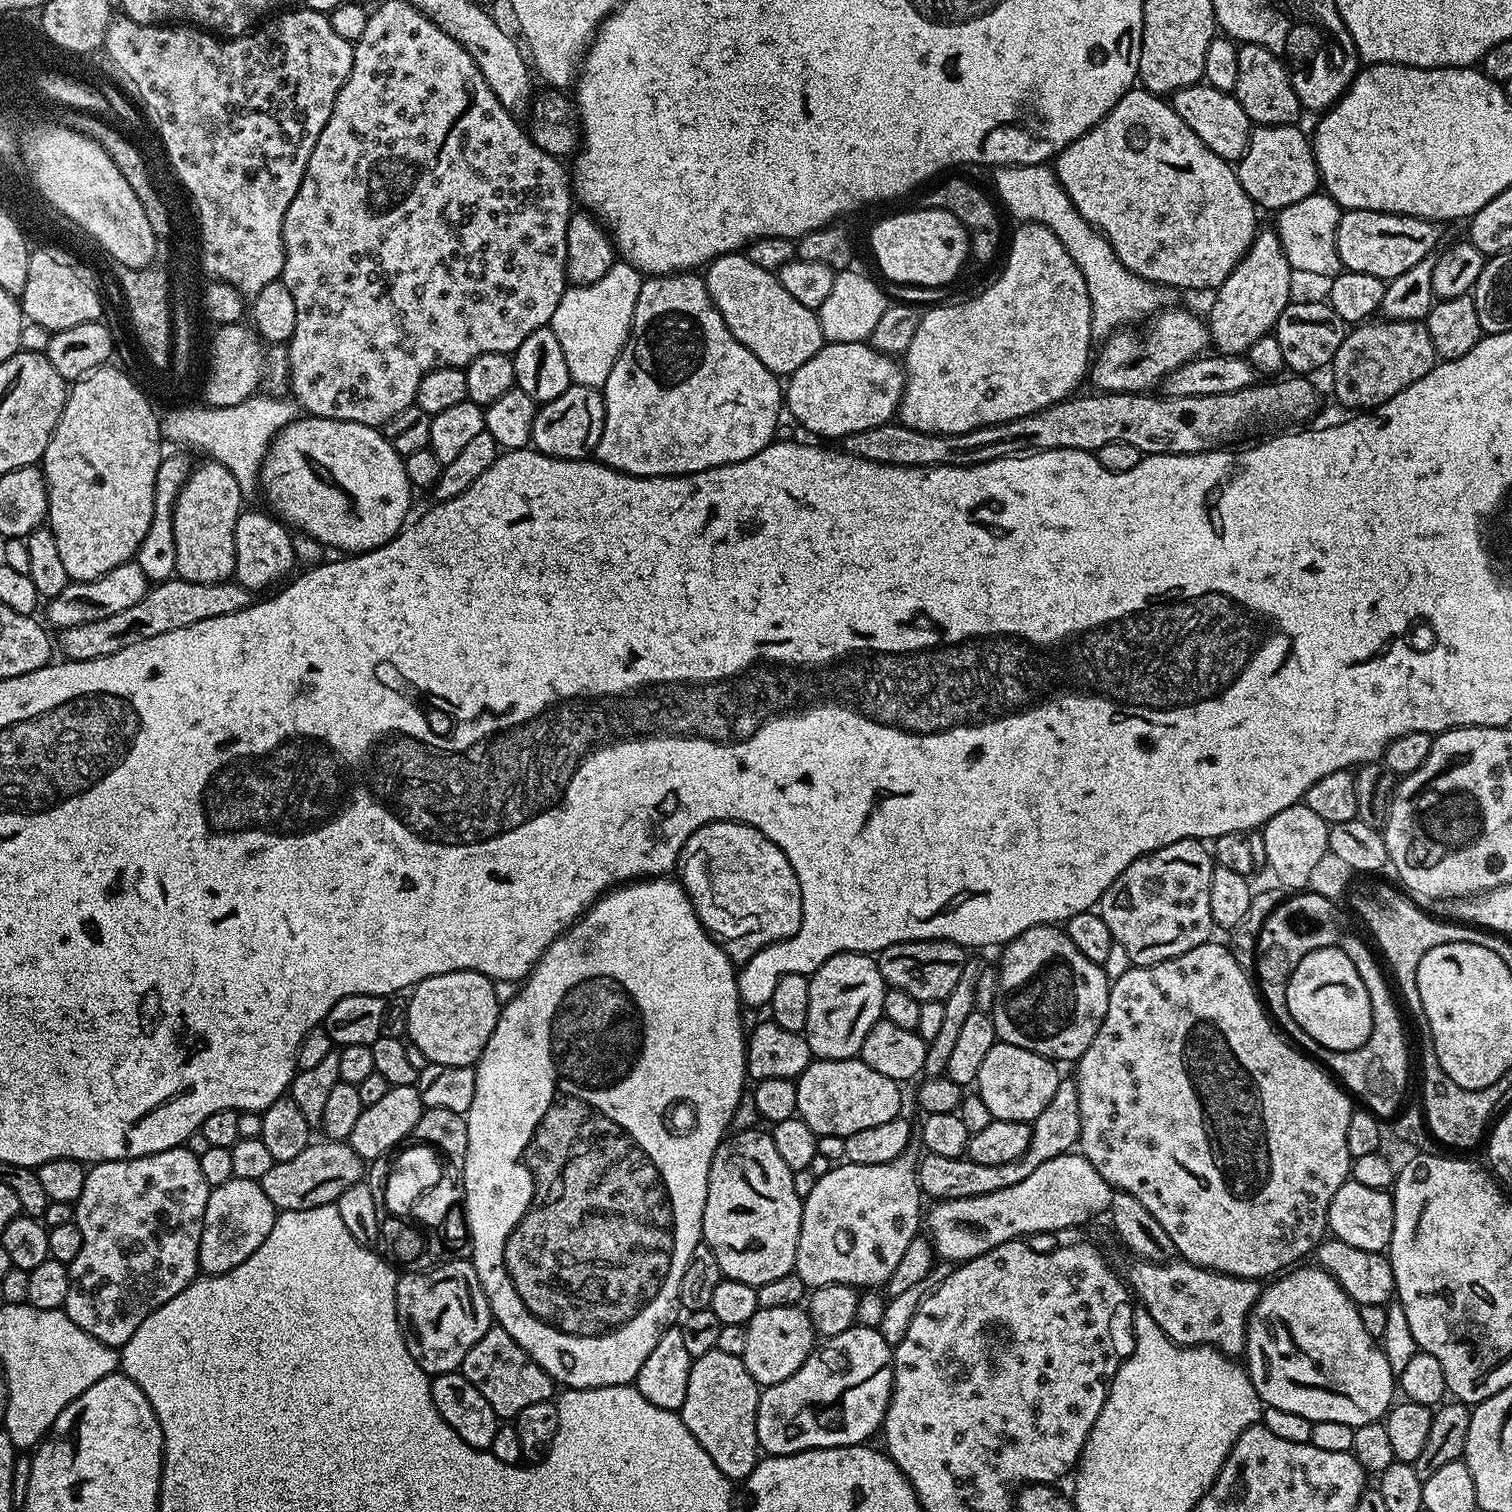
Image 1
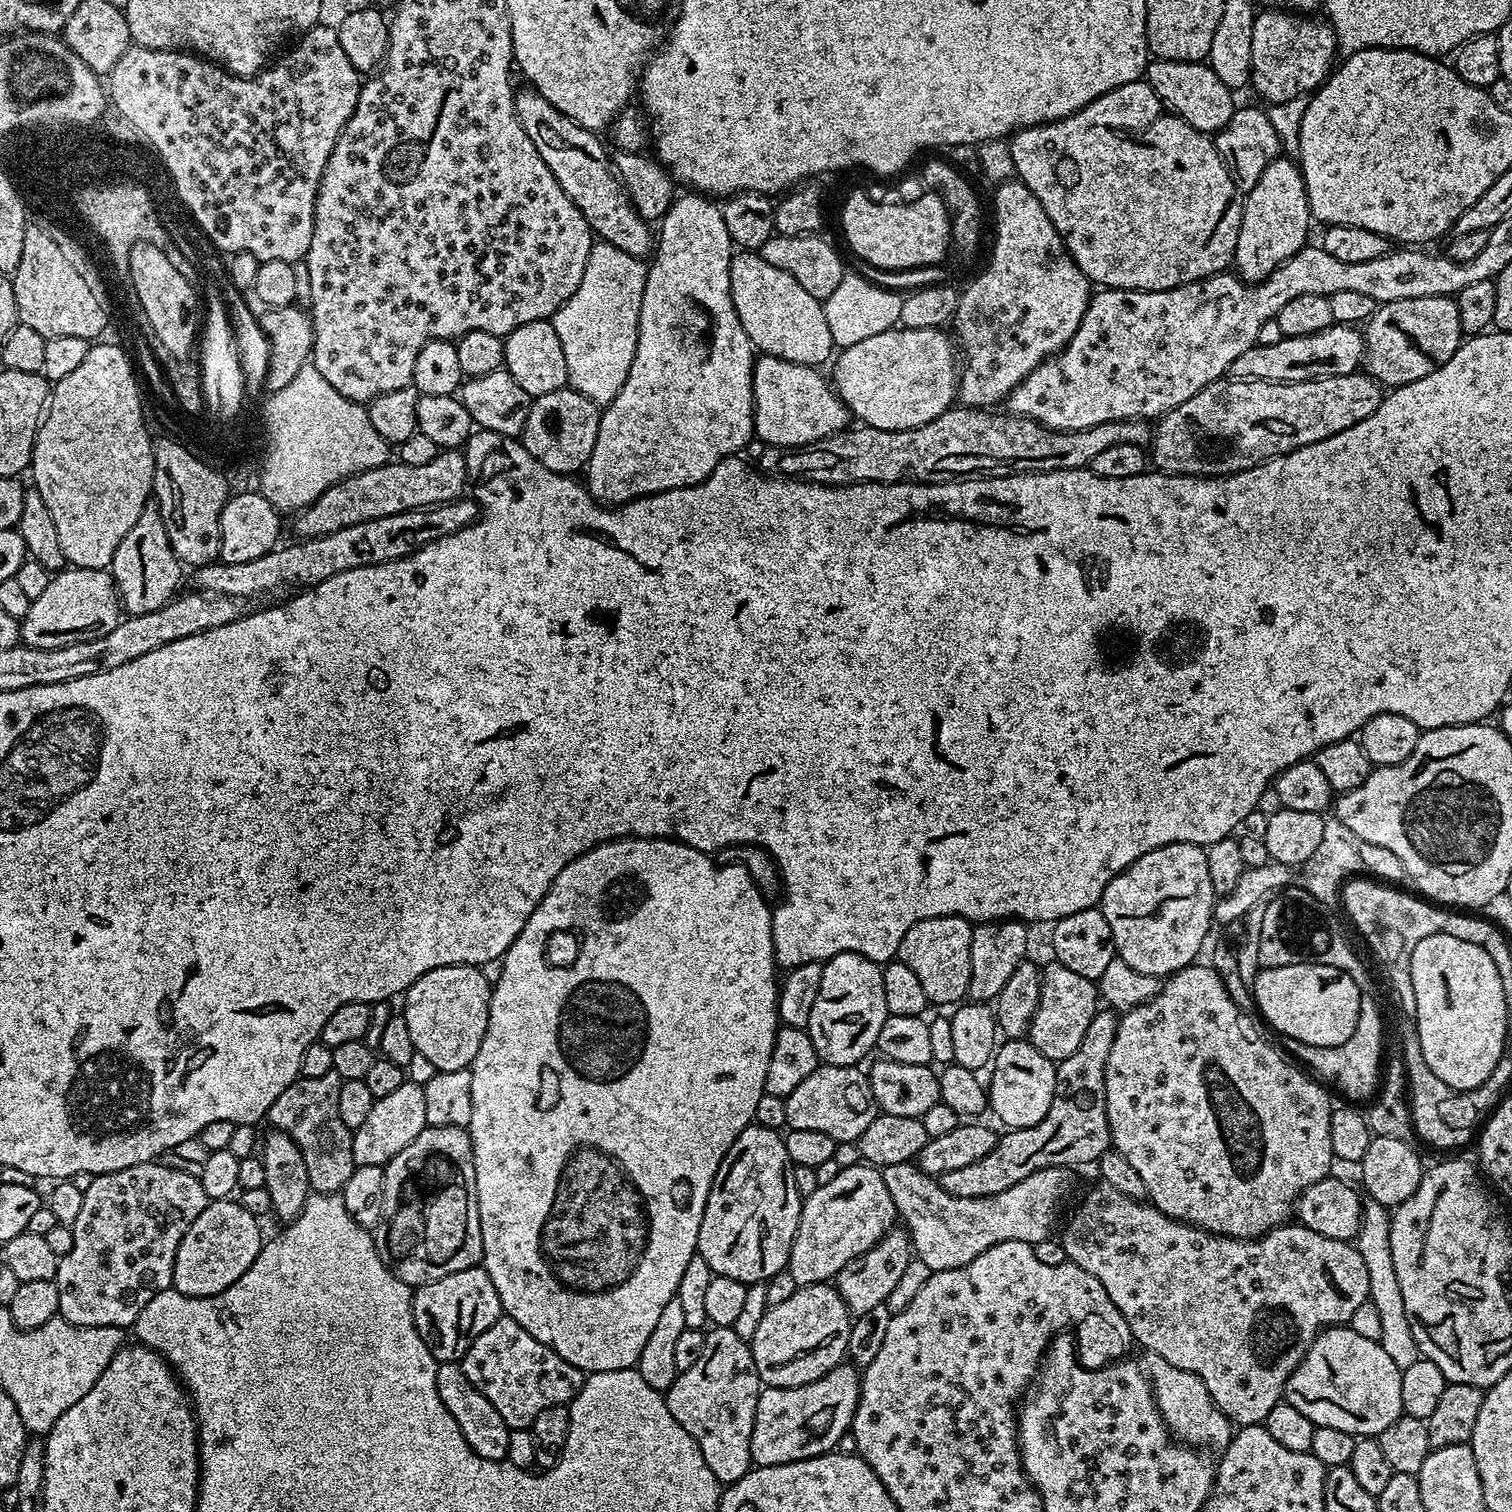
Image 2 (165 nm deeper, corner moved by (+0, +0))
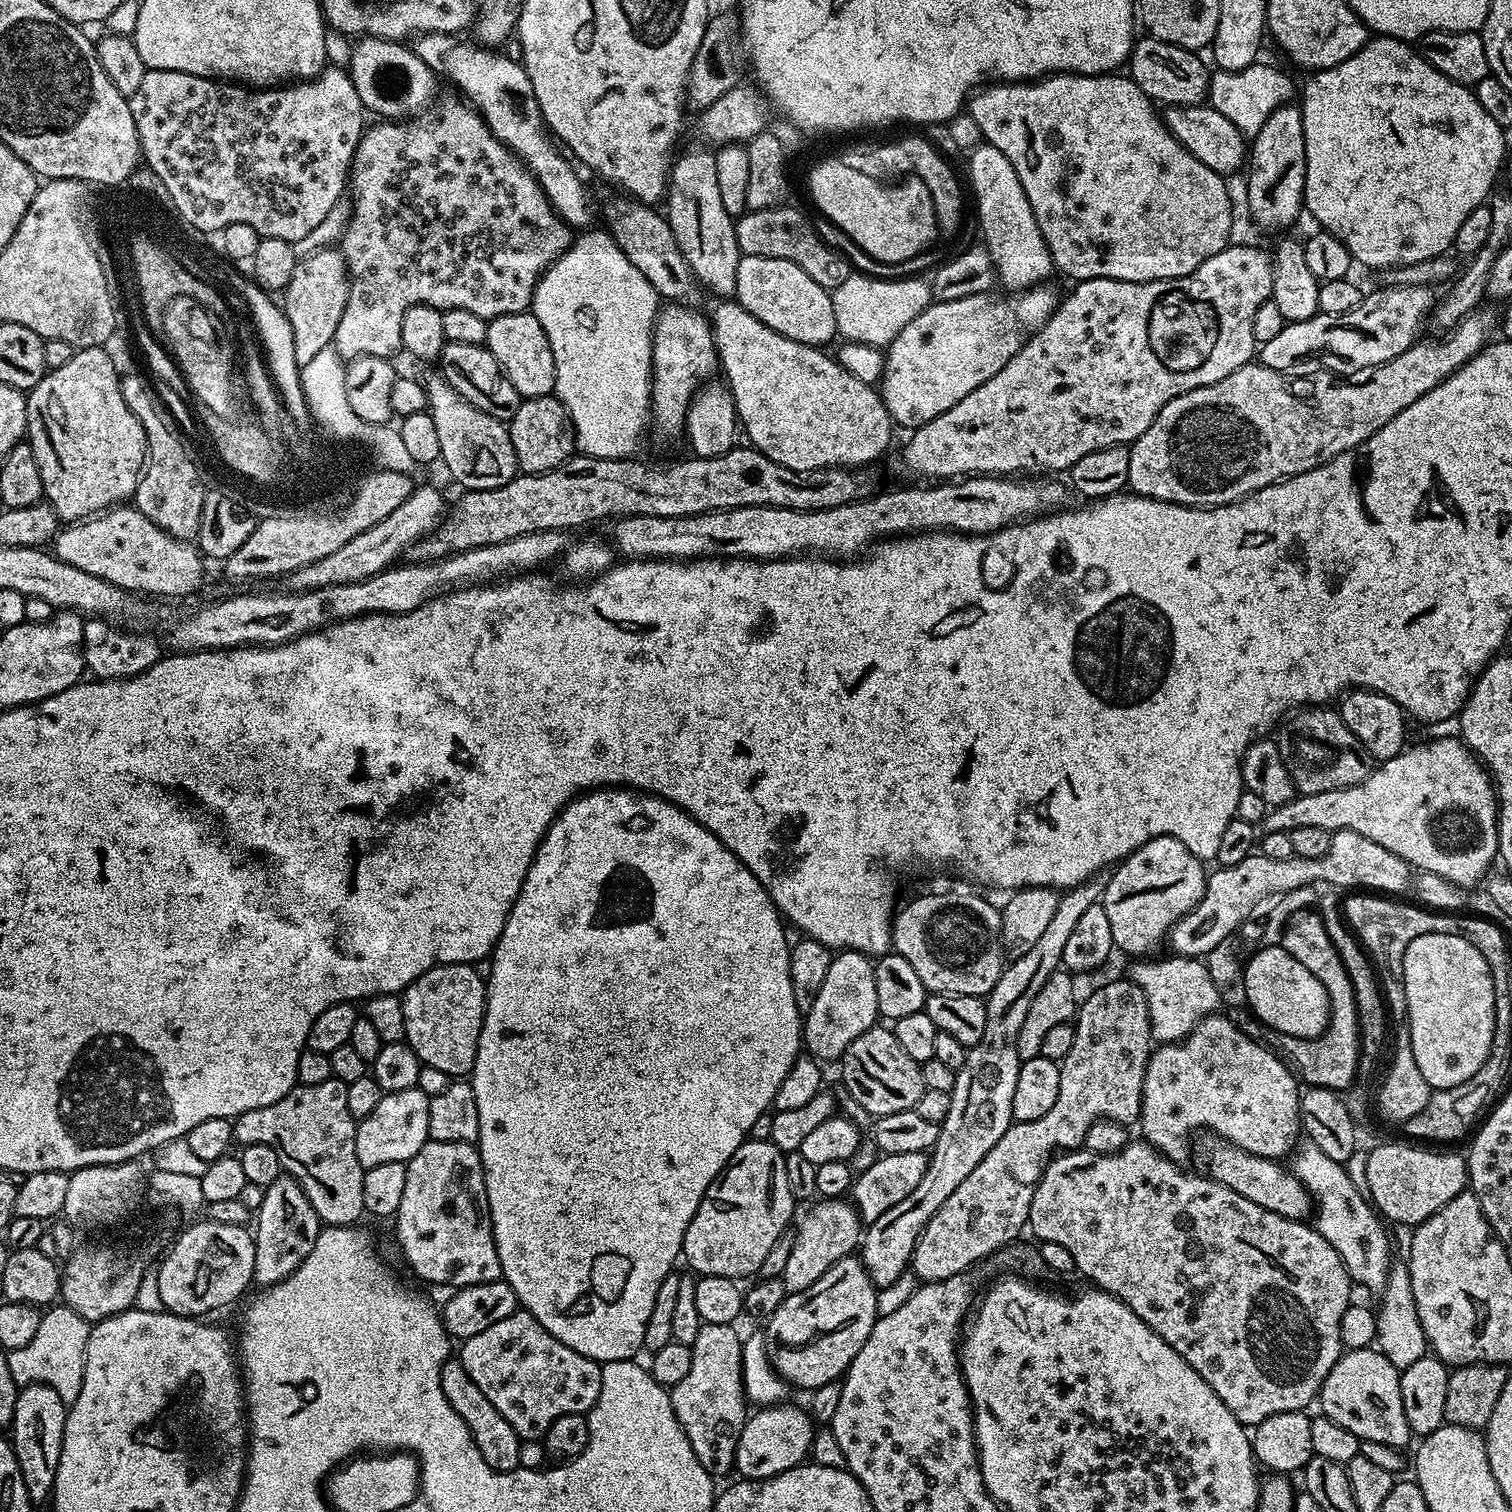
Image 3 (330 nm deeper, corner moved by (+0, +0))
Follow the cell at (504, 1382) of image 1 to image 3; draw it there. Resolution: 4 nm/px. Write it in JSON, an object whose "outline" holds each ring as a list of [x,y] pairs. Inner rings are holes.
{"outline":[[[523,1310],[502,1318],[502,1322],[494,1322],[494,1326],[486,1326],[482,1334],[474,1334],[469,1340],[459,1345],[458,1359],[466,1366],[466,1374],[474,1378],[474,1386],[490,1398],[494,1410],[514,1426],[521,1440],[543,1441],[546,1430],[554,1422],[554,1418],[562,1418],[562,1414],[587,1414],[598,1402],[598,1394],[604,1390],[604,1369],[601,1361],[591,1360],[578,1350],[570,1350],[566,1342],[558,1342],[550,1330],[546,1330],[534,1318]]]}

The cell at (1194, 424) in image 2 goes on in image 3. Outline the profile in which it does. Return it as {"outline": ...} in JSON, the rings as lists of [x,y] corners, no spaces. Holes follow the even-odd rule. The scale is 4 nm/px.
{"outline":[[[1477,310],[1447,329],[1441,340],[1417,339],[1416,343],[1398,354],[1398,358],[1347,374],[1321,370],[1287,376],[1259,362],[1243,364],[1234,370],[1234,374],[1226,374],[1226,378],[1210,386],[1190,390],[1162,406],[1152,425],[1130,445],[1128,488],[1135,495],[1171,504],[1215,506],[1233,504],[1280,480],[1306,474],[1306,470],[1314,470],[1338,454],[1366,442],[1366,438],[1382,430],[1394,414],[1402,414],[1410,402],[1418,402],[1422,394],[1430,394],[1434,386],[1450,378],[1450,374],[1470,362],[1470,358],[1490,343],[1491,336],[1488,335],[1492,328],[1494,332],[1491,314]]]}

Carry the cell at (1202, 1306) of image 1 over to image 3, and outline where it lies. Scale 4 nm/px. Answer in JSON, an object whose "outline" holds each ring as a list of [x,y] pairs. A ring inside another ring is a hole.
{"outline":[[[1129,1142],[1114,1154],[1068,1150],[1053,1156],[1036,1184],[1034,1198],[1030,1198],[1027,1222],[1030,1232],[1032,1228],[1037,1241],[1045,1240],[1062,1246],[1074,1258],[1079,1275],[1092,1280],[1088,1282],[1103,1292],[1109,1292],[1111,1296],[1126,1302],[1126,1306],[1130,1306],[1130,1310],[1134,1310],[1134,1314],[1138,1314],[1138,1318],[1142,1318],[1142,1322],[1146,1322],[1146,1326],[1150,1326],[1158,1338],[1178,1350],[1178,1354],[1182,1354],[1182,1358],[1186,1358],[1186,1362],[1190,1362],[1190,1366],[1194,1366],[1194,1370],[1206,1378],[1206,1386],[1210,1386],[1210,1390],[1214,1390],[1222,1402],[1226,1402],[1226,1410],[1230,1410],[1230,1414],[1234,1414],[1240,1424],[1255,1426],[1270,1418],[1270,1414],[1307,1409],[1307,1404],[1319,1397],[1326,1374],[1330,1374],[1334,1362],[1342,1354],[1338,1326],[1342,1322],[1342,1314],[1353,1299],[1354,1281],[1348,1275],[1342,1258],[1338,1258],[1338,1250],[1334,1250],[1334,1246],[1330,1246],[1330,1242],[1326,1242],[1326,1238],[1322,1238],[1322,1234],[1311,1223],[1270,1214],[1270,1210],[1262,1210],[1262,1206],[1250,1202],[1250,1198],[1234,1194],[1234,1190],[1222,1186],[1207,1175],[1187,1172],[1184,1166],[1168,1159],[1156,1148],[1151,1148],[1147,1142],[1139,1143]]]}

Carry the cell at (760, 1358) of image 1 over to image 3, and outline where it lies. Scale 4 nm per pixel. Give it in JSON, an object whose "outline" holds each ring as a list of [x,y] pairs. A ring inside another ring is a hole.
{"outline":[[[853,1254],[834,1262],[806,1290],[790,1292],[782,1306],[768,1317],[768,1329],[762,1332],[768,1358],[784,1383],[793,1389],[814,1390],[840,1380],[877,1322],[877,1291],[859,1255]]]}

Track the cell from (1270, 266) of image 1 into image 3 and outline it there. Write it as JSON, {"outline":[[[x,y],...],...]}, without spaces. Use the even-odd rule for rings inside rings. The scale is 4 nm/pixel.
{"outline":[[[1295,103],[1283,104],[1262,130],[1251,137],[1250,155],[1246,161],[1248,172],[1248,212],[1260,228],[1288,228],[1304,208],[1306,182],[1306,138],[1302,130],[1302,114]]]}

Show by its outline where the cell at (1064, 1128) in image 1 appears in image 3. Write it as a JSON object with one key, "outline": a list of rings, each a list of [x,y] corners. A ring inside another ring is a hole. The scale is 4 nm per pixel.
{"outline":[[[1121,978],[1121,980],[1112,980],[1109,984],[1104,984],[1101,988],[1096,988],[1088,997],[1083,997],[1082,1003],[1079,1005],[1078,1011],[1074,1017],[1074,1046],[1070,1046],[1070,1054],[1066,1054],[1064,1059],[1059,1061],[1060,1077],[1058,1078],[1058,1098],[1054,1098],[1054,1106],[1050,1106],[1050,1110],[1046,1110],[1046,1114],[1042,1114],[1042,1118],[1037,1120],[1021,1120],[1013,1122],[1006,1130],[1006,1134],[1002,1134],[1002,1138],[998,1138],[998,1142],[994,1142],[994,1150],[990,1150],[990,1154],[986,1154],[986,1158],[982,1158],[982,1162],[978,1162],[978,1166],[974,1166],[974,1170],[970,1170],[969,1176],[954,1190],[954,1194],[950,1194],[950,1198],[946,1198],[946,1202],[942,1202],[942,1206],[938,1206],[938,1210],[930,1218],[930,1222],[920,1231],[920,1240],[914,1246],[914,1254],[910,1271],[916,1275],[917,1281],[929,1284],[930,1282],[938,1282],[946,1278],[954,1278],[955,1276],[963,1276],[969,1270],[971,1264],[976,1264],[979,1260],[984,1260],[987,1256],[995,1257],[998,1250],[1003,1250],[1020,1236],[1020,1231],[1025,1231],[1028,1215],[1030,1214],[1030,1198],[1034,1198],[1034,1190],[1036,1184],[1042,1178],[1044,1167],[1047,1166],[1052,1157],[1057,1155],[1061,1150],[1076,1150],[1081,1147],[1086,1138],[1086,1130],[1090,1130],[1090,1126],[1094,1126],[1098,1120],[1113,1120],[1115,1124],[1132,1126],[1139,1121],[1140,1107],[1142,1106],[1142,1082],[1146,1074],[1146,1066],[1148,1058],[1154,1051],[1154,1041],[1152,1039],[1152,1031],[1150,1030],[1150,1014],[1146,1006],[1146,994],[1142,994],[1142,990],[1137,984],[1130,979]]]}

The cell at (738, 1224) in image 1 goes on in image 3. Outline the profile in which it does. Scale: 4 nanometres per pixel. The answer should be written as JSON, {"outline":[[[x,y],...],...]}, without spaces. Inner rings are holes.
{"outline":[[[771,1140],[744,1141],[738,1150],[726,1162],[726,1166],[710,1182],[690,1226],[686,1230],[684,1239],[683,1259],[688,1259],[688,1264],[693,1273],[700,1276],[731,1276],[741,1278],[759,1273],[762,1261],[766,1259],[766,1253],[770,1246],[774,1246],[778,1234],[789,1231],[792,1220],[792,1207],[794,1201],[790,1194],[790,1185],[786,1182],[785,1153],[781,1152],[778,1146],[774,1146]]]}

